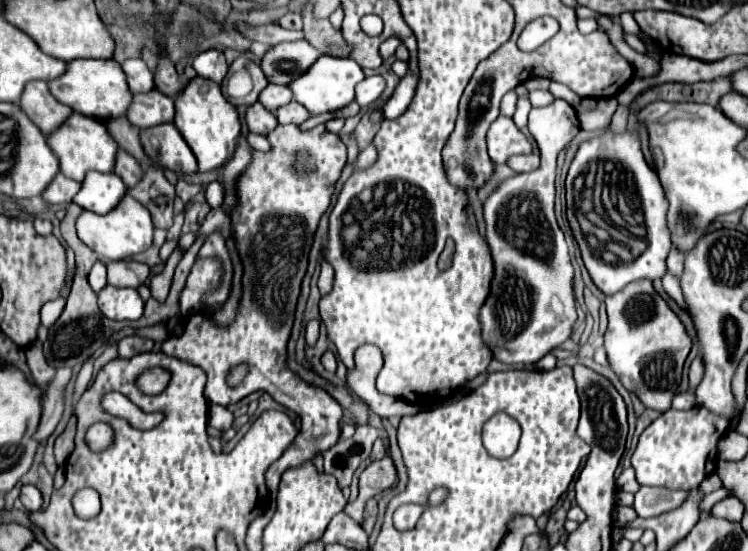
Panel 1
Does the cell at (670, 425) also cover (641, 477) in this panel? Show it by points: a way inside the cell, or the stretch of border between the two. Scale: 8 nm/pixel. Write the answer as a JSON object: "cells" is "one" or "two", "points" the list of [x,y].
{"cells":"one","points":[[660,437],[647,477]]}

